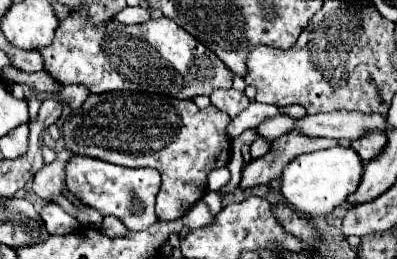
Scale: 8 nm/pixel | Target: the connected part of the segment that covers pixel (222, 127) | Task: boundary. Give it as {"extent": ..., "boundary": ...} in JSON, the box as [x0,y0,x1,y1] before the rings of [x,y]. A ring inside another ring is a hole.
{"extent":[62,91,230,221],"boundary":[[[116,91],[90,95],[82,107],[66,117],[62,137],[66,149],[74,155],[110,157],[112,163],[124,167],[156,167],[162,175],[156,215],[160,221],[172,221],[203,197],[208,173],[230,161],[228,123],[230,117],[216,107],[198,109],[192,101],[174,97]]]}

